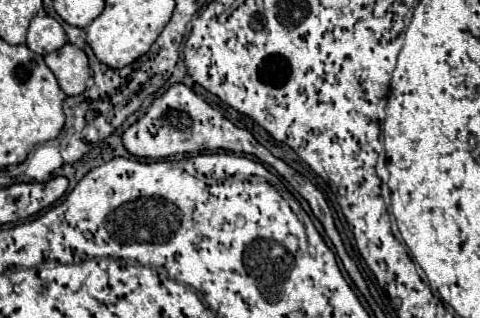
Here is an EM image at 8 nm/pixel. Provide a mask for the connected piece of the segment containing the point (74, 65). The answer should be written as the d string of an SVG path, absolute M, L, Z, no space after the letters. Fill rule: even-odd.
M65 43L61 49L47 53L45 63L57 77L65 95L81 95L85 91L89 79L89 63L87 55L79 47Z

